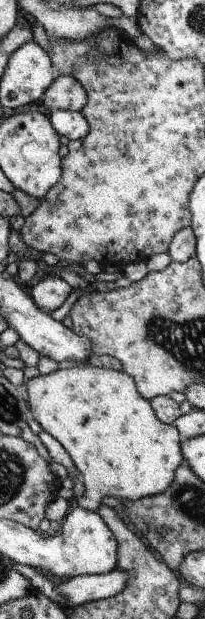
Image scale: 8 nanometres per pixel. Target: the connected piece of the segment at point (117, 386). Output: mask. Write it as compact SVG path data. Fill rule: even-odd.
M90 364L57 369L53 373L28 378L25 395L31 417L69 453L85 486L84 497L73 498L72 505L97 511L103 497L136 500L161 493L173 481L175 470L184 461L181 439L174 424L159 421L150 400L141 397L133 377L123 371L98 368Z

